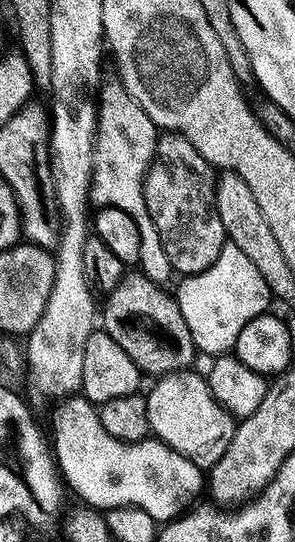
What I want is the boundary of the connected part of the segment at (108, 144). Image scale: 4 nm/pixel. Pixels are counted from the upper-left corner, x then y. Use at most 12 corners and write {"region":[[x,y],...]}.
{"region":[[119,80],[98,93],[90,201],[142,222],[139,272],[174,277],[146,211],[156,125]]}

